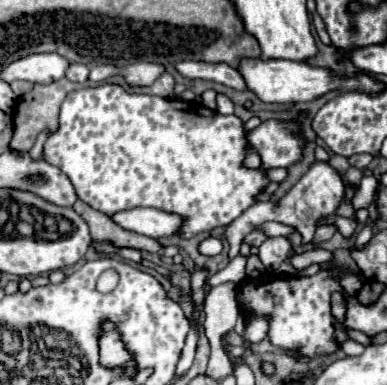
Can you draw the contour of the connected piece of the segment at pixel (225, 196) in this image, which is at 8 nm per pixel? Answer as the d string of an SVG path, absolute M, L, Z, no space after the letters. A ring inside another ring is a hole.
M100 85L80 91L72 91L60 109L60 127L44 143L44 157L56 165L74 185L76 195L112 217L118 211L134 207L154 207L168 213L184 215L184 227L178 235L192 237L200 231L224 227L240 211L254 205L254 195L268 183L264 169L288 167L302 159L302 137L294 133L292 123L266 121L260 123L252 133L244 133L244 123L236 115L220 115L198 103L160 99L154 95L132 95L120 85ZM246 145L252 145L262 157L262 169L240 167L246 155Z

